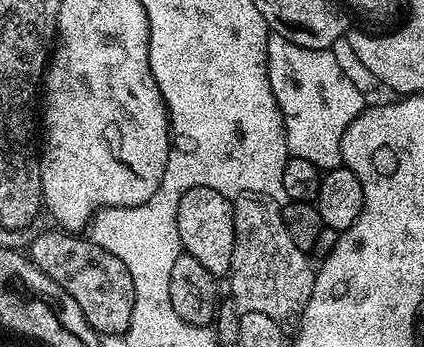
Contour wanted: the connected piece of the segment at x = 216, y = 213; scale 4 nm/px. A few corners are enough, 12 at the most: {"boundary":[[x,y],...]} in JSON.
{"boundary":[[195,187],[179,206],[186,254],[230,276],[235,209],[223,191]]}

